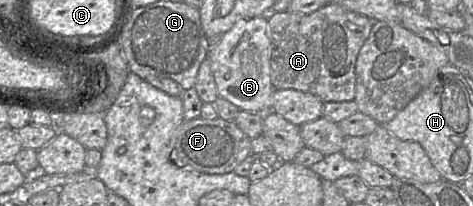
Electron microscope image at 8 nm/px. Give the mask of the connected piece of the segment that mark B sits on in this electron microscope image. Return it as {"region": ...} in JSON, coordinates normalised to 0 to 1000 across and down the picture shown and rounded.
{"region":[[[562,78],[505,92],[482,155],[448,194],[436,286],[442,296],[463,471],[514,539],[573,539],[581,432],[573,403],[571,189]]]}

